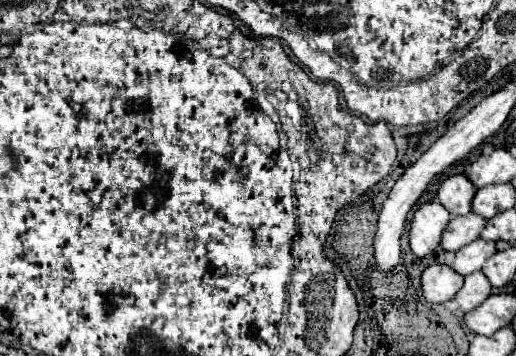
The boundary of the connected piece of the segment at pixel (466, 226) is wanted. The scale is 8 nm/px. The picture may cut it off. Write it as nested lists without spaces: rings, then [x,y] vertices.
[[[469,213],[463,217],[453,217],[443,233],[441,239],[441,247],[445,251],[459,251],[461,247],[469,245],[471,241],[475,241],[481,231],[485,229],[487,219],[477,217],[477,213]]]

